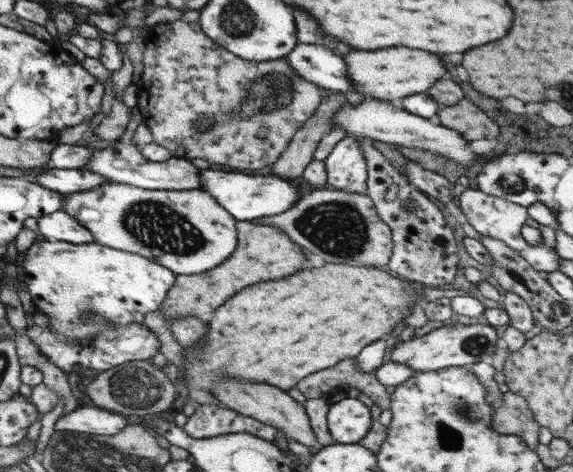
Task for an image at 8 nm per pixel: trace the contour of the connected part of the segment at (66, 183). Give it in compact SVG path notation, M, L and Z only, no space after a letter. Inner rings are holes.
M49 169L43 174L35 176L35 182L40 186L60 192L70 194L78 191L87 191L94 187L110 183L107 178L82 169Z

